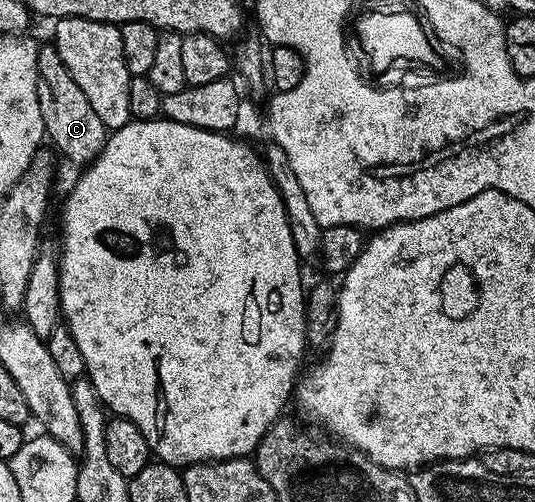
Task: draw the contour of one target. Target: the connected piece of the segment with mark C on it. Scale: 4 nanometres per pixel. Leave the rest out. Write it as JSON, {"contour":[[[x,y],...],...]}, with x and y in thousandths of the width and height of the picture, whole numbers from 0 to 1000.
{"contour":[[[97,86],[77,88],[69,106],[69,141],[79,179],[73,179],[75,229],[80,231],[86,273],[105,297],[144,333],[157,333],[183,313],[202,271],[172,205],[127,145],[110,104]]]}

